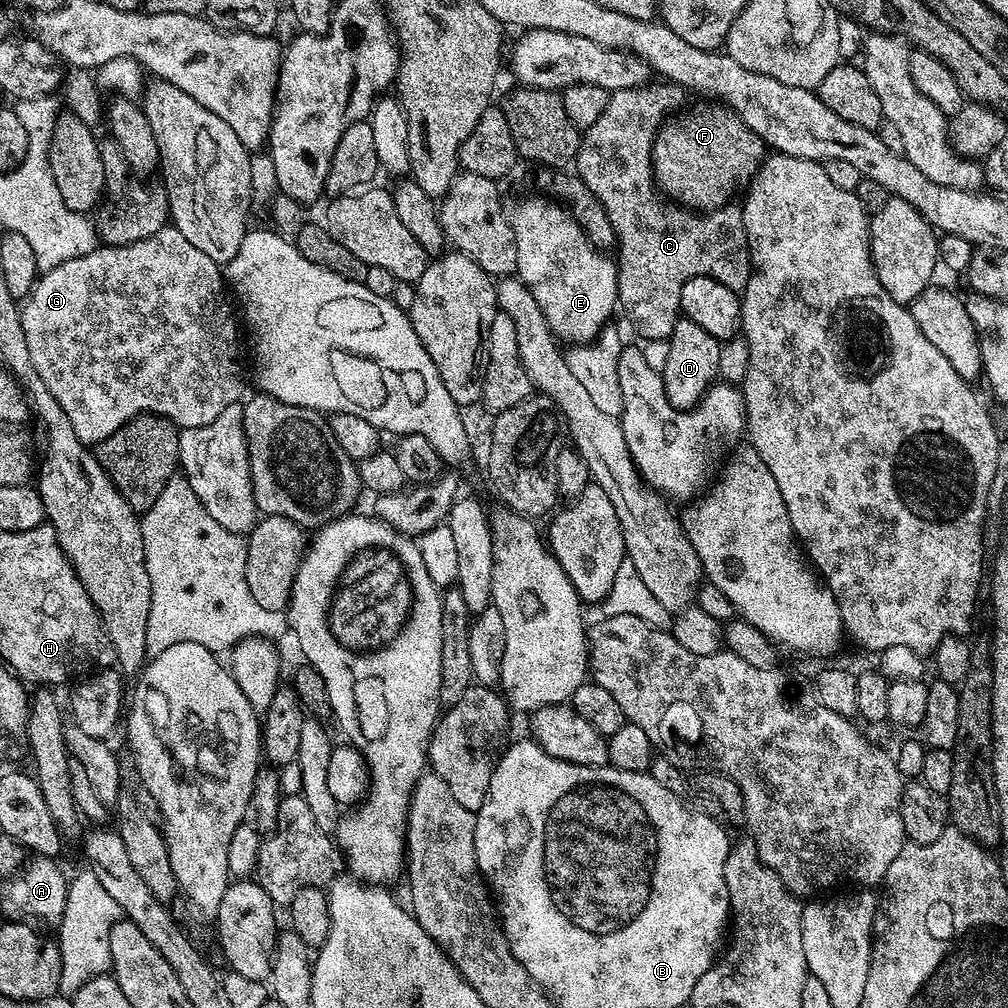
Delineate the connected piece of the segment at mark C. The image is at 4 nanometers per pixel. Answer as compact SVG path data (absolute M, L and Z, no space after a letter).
M649 82L641 88L627 88L611 93L606 110L602 110L602 118L598 118L594 126L583 129L580 149L574 161L575 175L596 195L602 210L606 210L606 218L610 218L610 226L614 226L618 308L621 313L624 311L628 315L641 341L668 339L678 319L682 286L686 286L690 278L709 276L740 294L748 285L752 273L744 218L739 207L725 206L715 208L713 212L697 212L662 198L658 191L656 179L652 176L652 143L657 128L673 113L685 107L686 92L679 84L656 83L660 84Z

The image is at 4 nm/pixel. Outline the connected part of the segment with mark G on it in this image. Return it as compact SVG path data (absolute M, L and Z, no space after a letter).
M171 226L158 230L158 234L150 234L148 238L142 238L129 244L97 246L90 254L79 256L78 258L70 258L70 262L62 262L62 266L54 266L49 272L43 273L37 279L35 286L32 287L31 292L28 293L23 301L20 313L22 330L26 330L26 347L30 350L30 359L34 361L34 370L38 370L38 378L42 378L42 382L46 382L50 394L54 394L54 398L58 398L58 406L62 406L62 410L66 410L66 418L70 418L70 426L74 426L74 434L78 434L78 438L82 443L89 446L101 444L103 440L110 438L110 434L114 434L114 430L118 430L123 424L133 420L134 417L145 414L165 416L167 420L172 421L181 430L206 426L210 422L214 422L214 418L218 418L218 414L222 414L222 410L226 410L226 406L241 403L242 397L240 395L244 392L244 372L240 369L240 332L236 329L236 320L232 317L232 312L228 309L227 302L224 301L224 292L226 293L226 280L222 275L221 265L214 263L208 255L202 254L202 250L198 250L198 246L192 245L178 229Z

